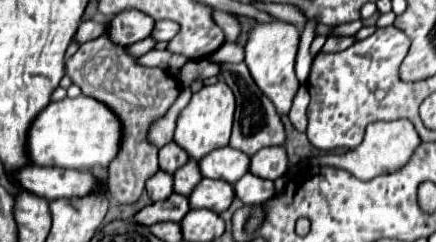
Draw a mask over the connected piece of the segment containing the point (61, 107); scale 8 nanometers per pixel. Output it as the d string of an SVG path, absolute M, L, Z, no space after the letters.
M80 95L76 99L62 99L58 103L48 103L32 121L26 139L28 159L34 165L42 167L64 167L90 171L94 167L106 169L114 155L118 153L120 143L120 123L118 117L104 103Z

